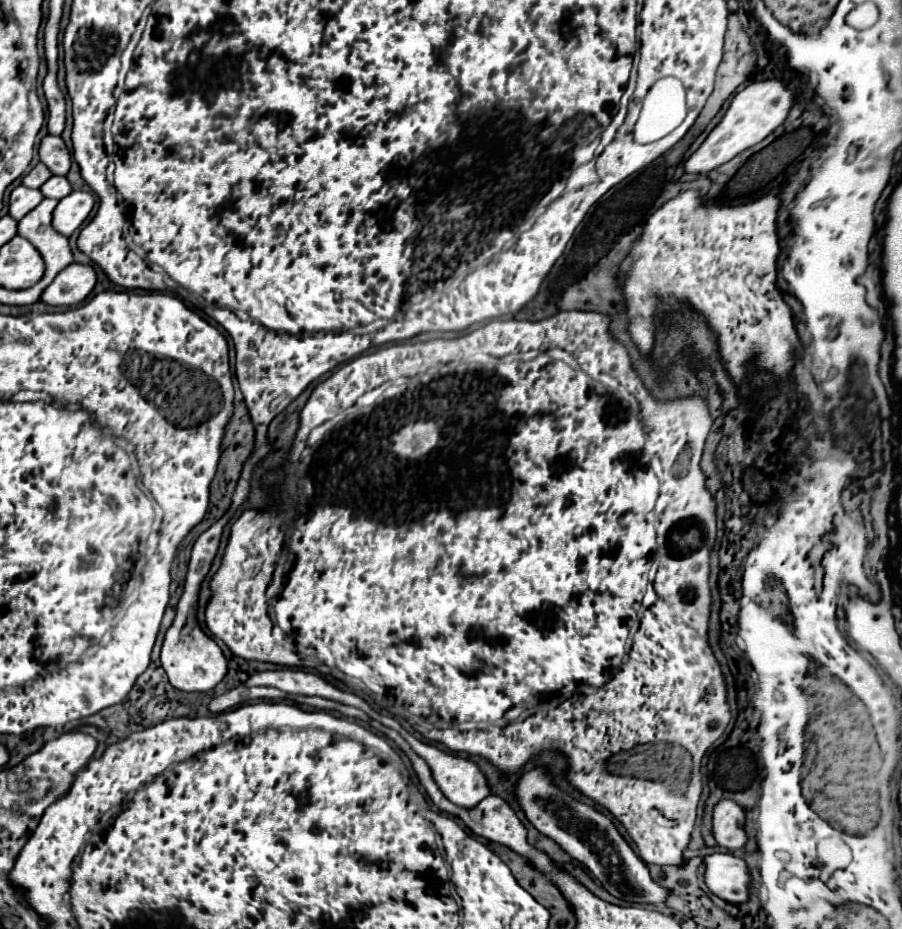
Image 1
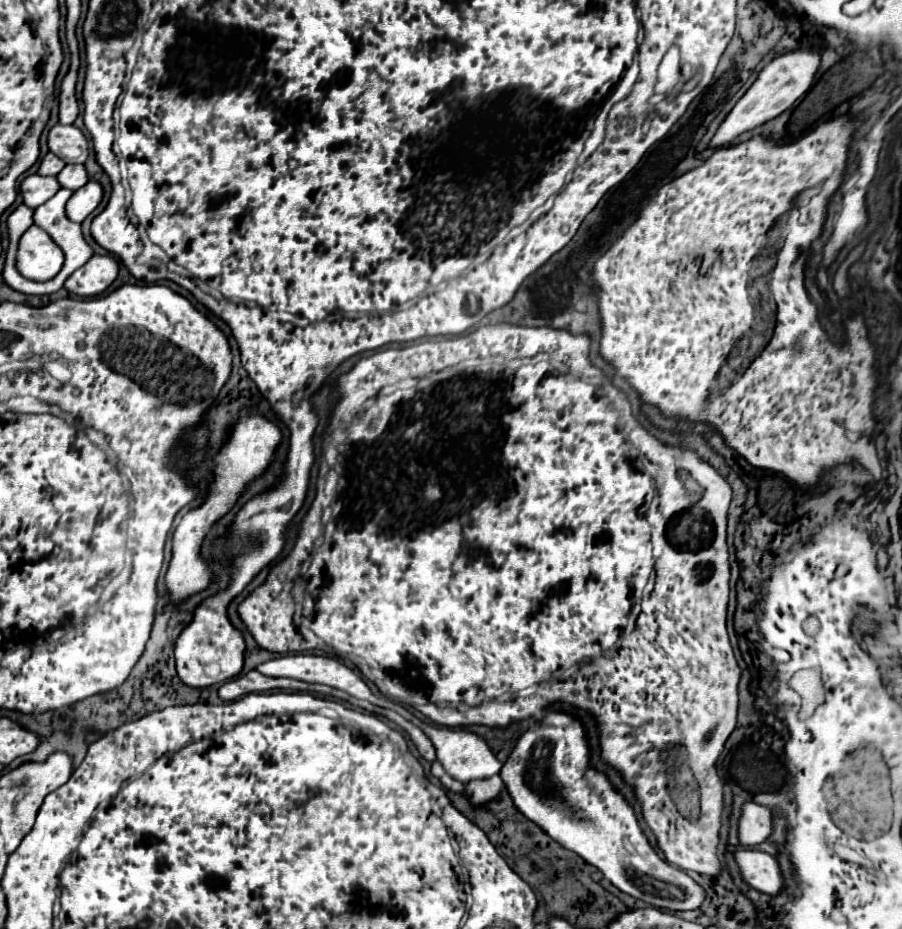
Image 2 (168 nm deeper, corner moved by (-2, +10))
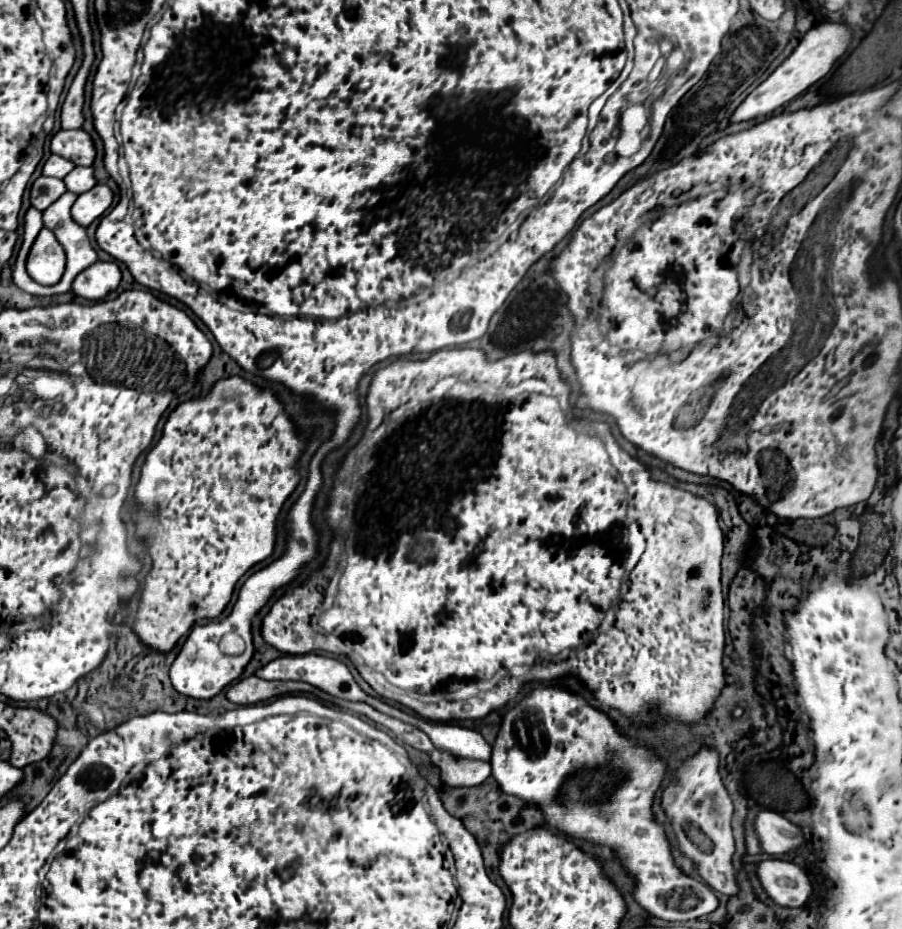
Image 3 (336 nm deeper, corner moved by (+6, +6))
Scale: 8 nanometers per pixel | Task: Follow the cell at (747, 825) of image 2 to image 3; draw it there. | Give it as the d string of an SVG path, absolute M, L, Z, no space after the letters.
M761 811L753 821L759 845L769 855L781 855L801 845L803 835L797 825L789 823L777 811Z

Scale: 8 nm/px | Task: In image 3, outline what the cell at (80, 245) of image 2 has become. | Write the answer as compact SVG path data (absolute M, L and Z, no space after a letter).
M63 193L63 197L57 199L57 203L49 205L49 209L43 211L43 225L47 229L51 229L57 237L57 241L61 243L61 247L65 249L67 255L67 269L61 277L61 281L57 285L51 285L51 295L57 293L67 293L71 289L71 281L75 279L75 275L79 275L83 269L87 269L89 265L93 265L97 261L97 253L91 247L85 227L77 225L71 219L71 205L77 199L77 195L73 193Z

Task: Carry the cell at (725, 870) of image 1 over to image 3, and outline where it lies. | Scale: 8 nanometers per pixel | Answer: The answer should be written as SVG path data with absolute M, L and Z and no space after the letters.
M767 859L755 865L757 877L765 893L783 907L801 907L811 895L811 881L795 863L781 859Z

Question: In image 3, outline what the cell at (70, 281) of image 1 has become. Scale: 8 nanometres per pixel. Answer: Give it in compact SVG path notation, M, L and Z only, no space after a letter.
M97 261L79 273L71 285L71 291L89 301L101 301L107 293L115 291L121 281L121 271L113 261Z

